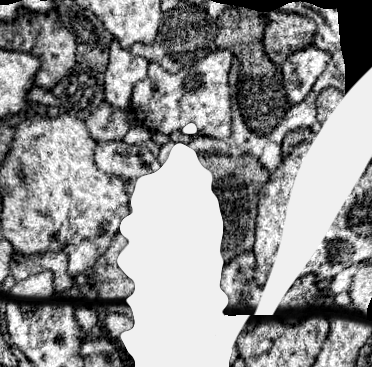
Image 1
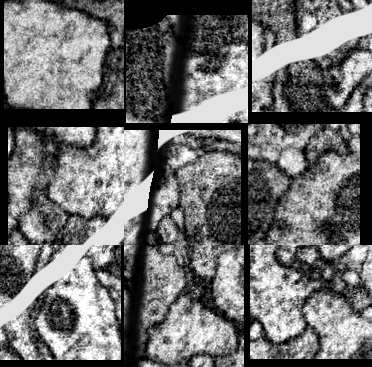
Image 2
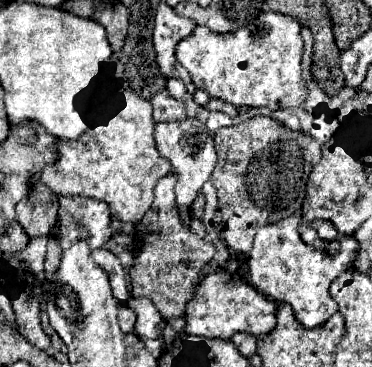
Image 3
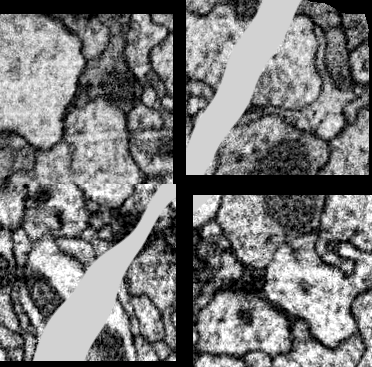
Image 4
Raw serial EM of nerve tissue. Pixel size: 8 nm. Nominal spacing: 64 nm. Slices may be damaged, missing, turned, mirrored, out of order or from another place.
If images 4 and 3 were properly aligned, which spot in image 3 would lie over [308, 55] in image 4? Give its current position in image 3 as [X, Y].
[300, 57]

